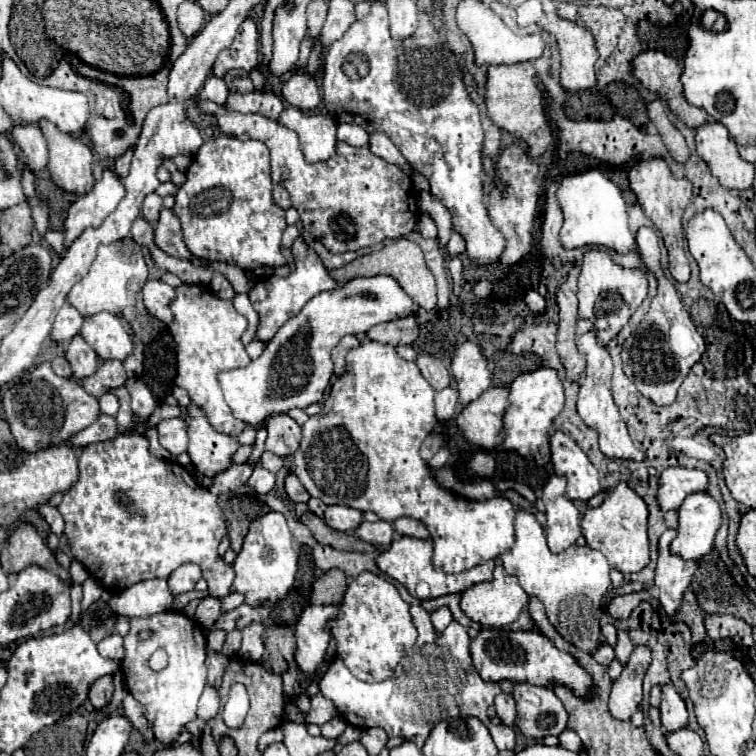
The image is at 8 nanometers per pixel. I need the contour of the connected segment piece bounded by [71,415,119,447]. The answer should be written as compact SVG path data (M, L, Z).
M101 415L93 425L89 425L87 429L83 429L81 433L71 437L71 443L77 447L87 447L91 443L101 443L107 439L115 439L119 437L119 429L113 417L109 415Z

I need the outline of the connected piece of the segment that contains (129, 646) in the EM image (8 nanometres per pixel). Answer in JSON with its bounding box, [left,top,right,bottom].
[121,611,207,745]

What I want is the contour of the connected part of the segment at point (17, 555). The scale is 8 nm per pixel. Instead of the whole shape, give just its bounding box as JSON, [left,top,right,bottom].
[1,523,71,583]

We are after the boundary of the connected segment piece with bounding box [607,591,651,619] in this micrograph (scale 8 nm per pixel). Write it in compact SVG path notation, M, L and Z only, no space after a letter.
M639 591L639 593L629 593L629 595L619 595L615 597L607 611L613 619L627 619L629 613L641 603L641 601L651 601L651 593L649 591Z

